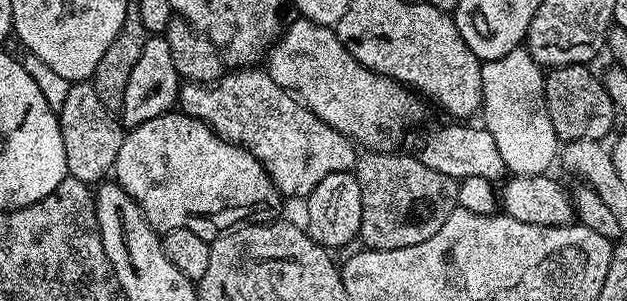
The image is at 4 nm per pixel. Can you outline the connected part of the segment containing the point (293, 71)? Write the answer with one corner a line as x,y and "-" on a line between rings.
295,18
290,24
291,21
271,45
271,51
265,57
265,71
273,78
273,82
277,82
277,86
294,94
310,112
317,114
321,122
333,126
333,130
350,138
356,145
364,144
362,147
367,150
394,149
394,144
406,134
407,128
422,122
424,101
396,80
379,76
373,70
361,66
361,62
357,62
357,58
345,50
343,43
328,25
314,24
302,18

